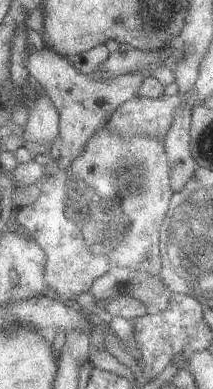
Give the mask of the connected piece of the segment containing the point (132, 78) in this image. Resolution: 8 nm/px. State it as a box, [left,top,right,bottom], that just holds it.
[23,47,159,169]

